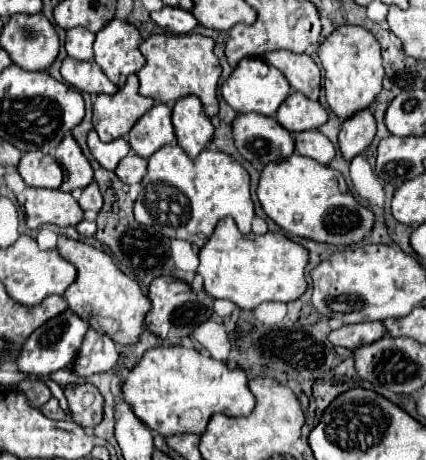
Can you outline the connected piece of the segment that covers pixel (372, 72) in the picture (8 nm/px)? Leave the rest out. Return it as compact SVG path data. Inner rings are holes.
M339 27L335 29L321 45L319 59L325 69L325 97L329 109L339 119L349 119L357 111L367 109L375 97L381 93L381 79L383 79L383 61L381 49L373 33L363 27Z

